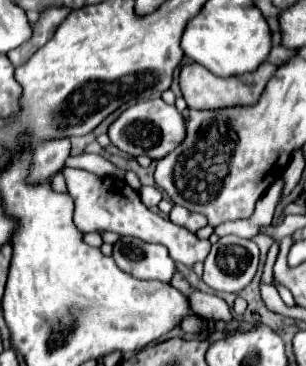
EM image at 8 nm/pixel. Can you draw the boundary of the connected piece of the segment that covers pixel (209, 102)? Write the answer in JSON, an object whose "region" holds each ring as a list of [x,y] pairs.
{"region":[[[264,61],[252,73],[242,73],[234,77],[218,77],[198,63],[188,63],[188,65],[182,65],[178,83],[180,83],[182,97],[190,109],[220,109],[224,105],[252,105],[252,101],[258,101],[262,89],[266,87],[266,81],[274,75],[274,69],[276,65],[272,65],[270,61]]]}

